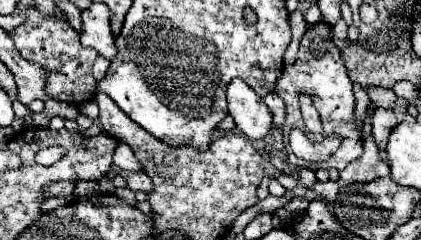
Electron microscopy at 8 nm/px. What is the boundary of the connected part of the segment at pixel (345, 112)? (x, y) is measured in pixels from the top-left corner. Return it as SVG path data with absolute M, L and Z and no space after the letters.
M325 22L319 24L311 24L307 26L303 38L301 38L301 48L299 48L299 56L293 64L285 66L283 76L277 82L277 94L283 98L285 106L287 106L287 124L283 126L283 134L285 138L289 136L289 130L293 128L303 128L303 120L299 116L299 100L297 94L305 92L313 98L315 108L321 114L321 122L323 122L323 136L317 136L317 140L323 140L329 134L339 134L343 138L341 146L348 146L348 150L337 150L325 164L309 164L301 158L297 158L293 152L289 152L289 162L301 168L337 168L343 170L349 162L359 158L363 152L363 142L361 142L361 134L355 128L355 116L353 116L353 108L355 108L355 98L353 98L353 90L351 90L351 78L347 74L347 68L343 66L341 60L341 52L333 42L333 28L327 26Z

